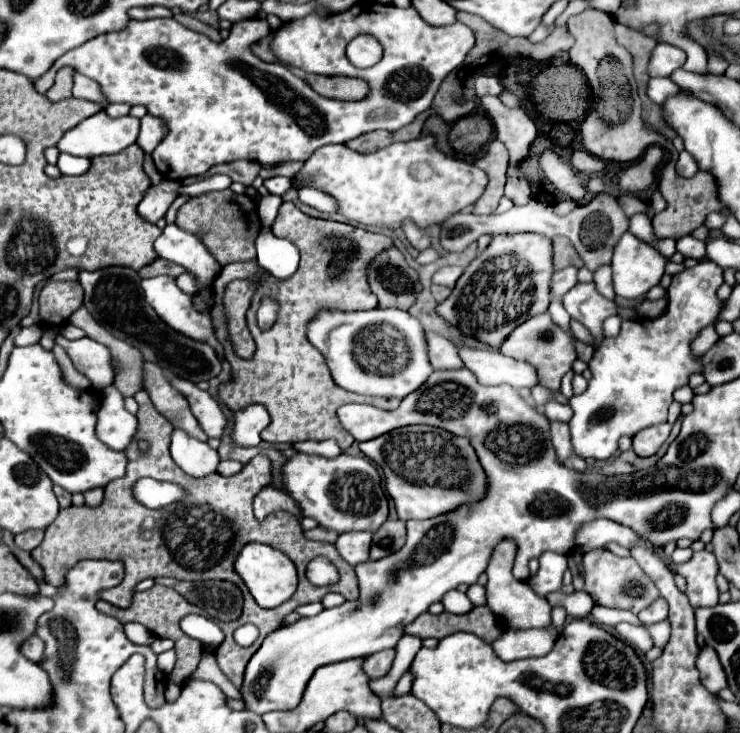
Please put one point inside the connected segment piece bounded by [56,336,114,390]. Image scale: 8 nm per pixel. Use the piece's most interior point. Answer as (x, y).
(90, 357)

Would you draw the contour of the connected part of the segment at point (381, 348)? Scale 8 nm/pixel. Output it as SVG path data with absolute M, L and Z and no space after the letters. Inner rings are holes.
M322 308L322 312L308 322L308 340L326 358L334 382L356 394L396 396L402 400L420 388L432 374L424 328L404 310L374 308L344 312Z

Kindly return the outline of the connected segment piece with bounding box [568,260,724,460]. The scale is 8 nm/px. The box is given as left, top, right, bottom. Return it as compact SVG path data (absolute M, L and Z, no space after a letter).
M702 260L694 268L686 268L684 272L672 278L672 284L668 288L670 302L662 316L654 320L624 320L620 334L616 338L606 338L600 344L600 348L594 352L590 360L592 380L588 382L588 390L580 396L570 398L570 408L574 416L570 418L568 426L576 456L584 460L608 460L616 454L620 436L634 436L636 432L666 420L668 406L672 404L672 392L688 384L688 376L700 372L702 368L702 360L694 358L690 352L690 342L698 336L698 332L704 326L718 320L718 312L724 306L724 302L718 300L716 290L722 286L722 282L722 268L712 260Z

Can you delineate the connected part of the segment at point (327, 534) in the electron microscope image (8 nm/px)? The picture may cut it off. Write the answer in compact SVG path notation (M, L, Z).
M314 528L312 530L304 531L303 534L308 540L330 542L330 544L334 544L334 542L336 542L336 538L338 538L338 534L336 534L336 532L330 532L330 530L326 530L326 528Z

